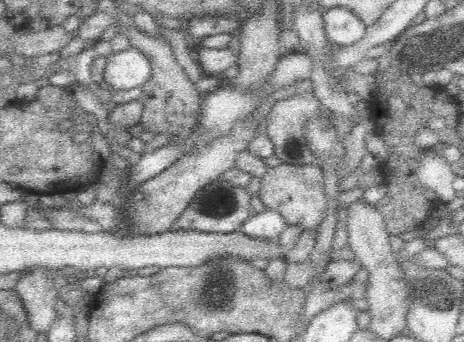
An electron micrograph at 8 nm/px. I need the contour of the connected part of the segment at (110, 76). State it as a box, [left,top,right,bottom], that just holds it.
[103,47,151,90]

